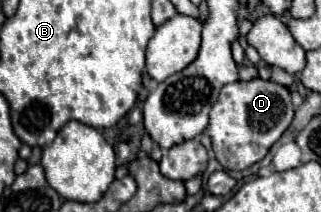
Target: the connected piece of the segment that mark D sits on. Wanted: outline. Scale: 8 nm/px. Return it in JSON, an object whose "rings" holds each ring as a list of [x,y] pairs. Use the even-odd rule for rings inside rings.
{"rings":[[[249,80],[233,82],[223,86],[215,106],[209,114],[207,134],[213,142],[213,152],[217,162],[225,170],[245,170],[265,158],[269,148],[281,138],[293,120],[293,106],[289,90],[271,80]]]}

